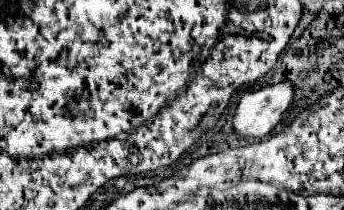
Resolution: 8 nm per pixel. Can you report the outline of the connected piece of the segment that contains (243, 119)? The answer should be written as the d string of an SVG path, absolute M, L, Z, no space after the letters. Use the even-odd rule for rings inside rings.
M290 81L268 85L254 93L244 93L234 115L234 131L242 137L264 137L280 123L292 103L294 83Z

